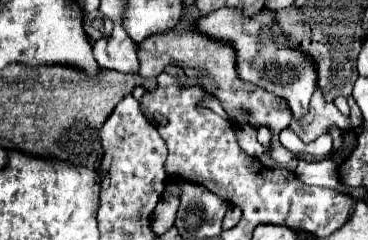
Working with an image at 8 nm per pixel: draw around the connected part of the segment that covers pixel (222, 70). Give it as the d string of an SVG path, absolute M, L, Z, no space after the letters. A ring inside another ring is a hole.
M188 20L188 24L180 24L178 28L174 28L170 32L154 34L148 40L140 42L138 44L138 58L140 58L140 74L144 78L152 78L152 76L156 78L170 64L190 68L190 70L198 70L208 80L204 90L220 100L222 108L228 112L228 116L234 124L244 124L246 122L252 128L266 126L272 132L268 154L274 162L284 166L294 158L296 160L306 160L306 162L320 162L320 160L328 158L328 154L326 156L312 156L312 154L304 154L304 152L290 152L288 148L284 148L278 142L278 134L280 134L280 128L286 128L292 120L292 112L288 108L288 102L280 96L264 92L262 88L258 88L254 84L244 84L236 74L234 50L228 44L222 44L222 42L216 42L216 40L208 40L206 36L200 36L200 32L196 32L196 28L190 28L190 20Z

